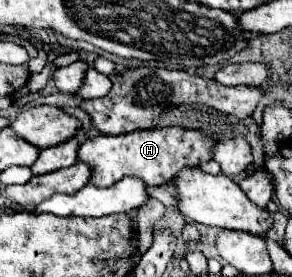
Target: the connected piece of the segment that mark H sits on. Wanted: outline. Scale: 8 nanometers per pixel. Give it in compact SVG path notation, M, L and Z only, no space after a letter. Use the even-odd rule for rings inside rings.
M178 126L170 128L152 128L152 130L136 130L124 136L96 136L88 138L78 148L78 160L86 162L92 168L90 184L96 186L112 186L124 176L142 178L148 186L160 186L168 182L180 168L198 166L212 160L214 138L204 136L198 130L186 130Z

